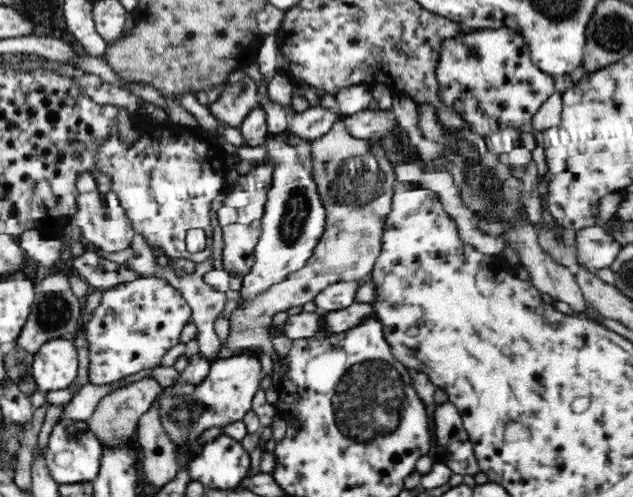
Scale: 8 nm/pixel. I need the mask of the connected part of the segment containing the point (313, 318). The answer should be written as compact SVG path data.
M318 310L314 313L300 312L290 315L281 327L276 327L274 324L270 325L267 334L269 334L270 339L281 334L281 336L291 338L294 342L304 342L307 339L314 338L316 334L321 334L319 322L322 315L323 312Z

